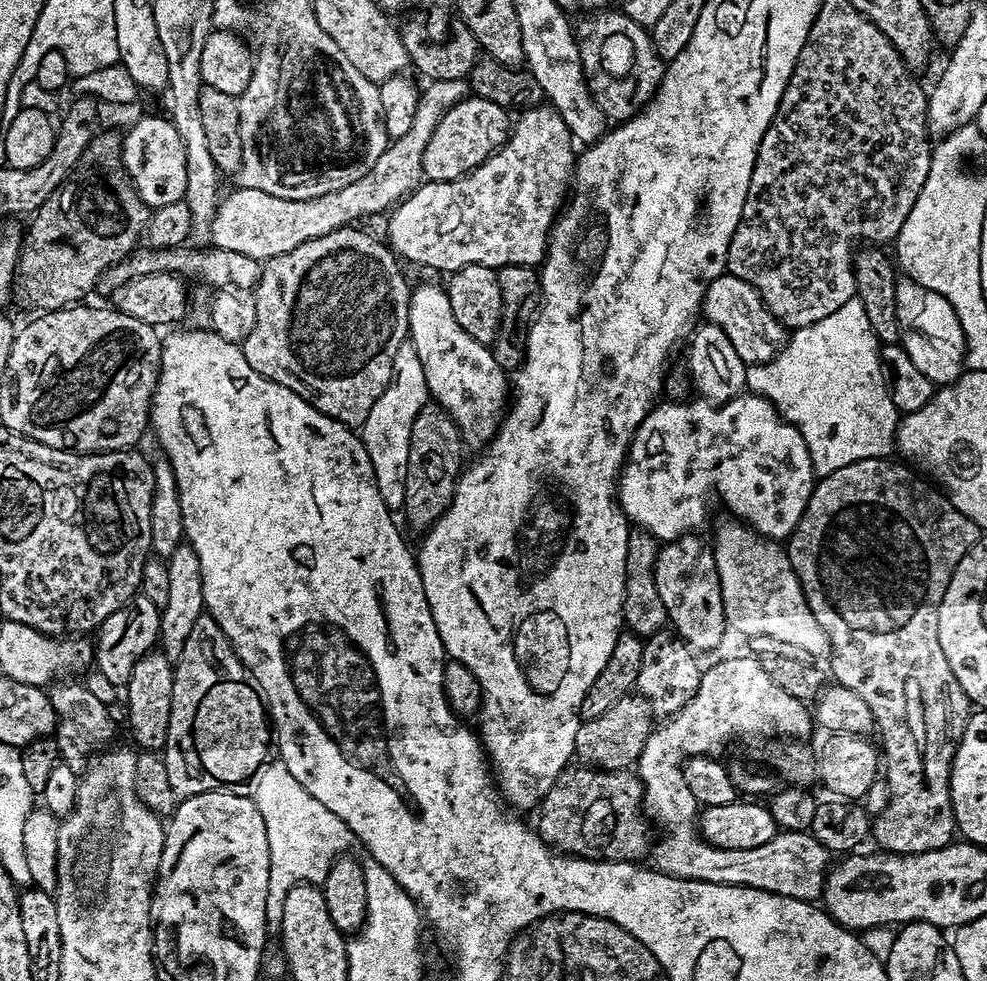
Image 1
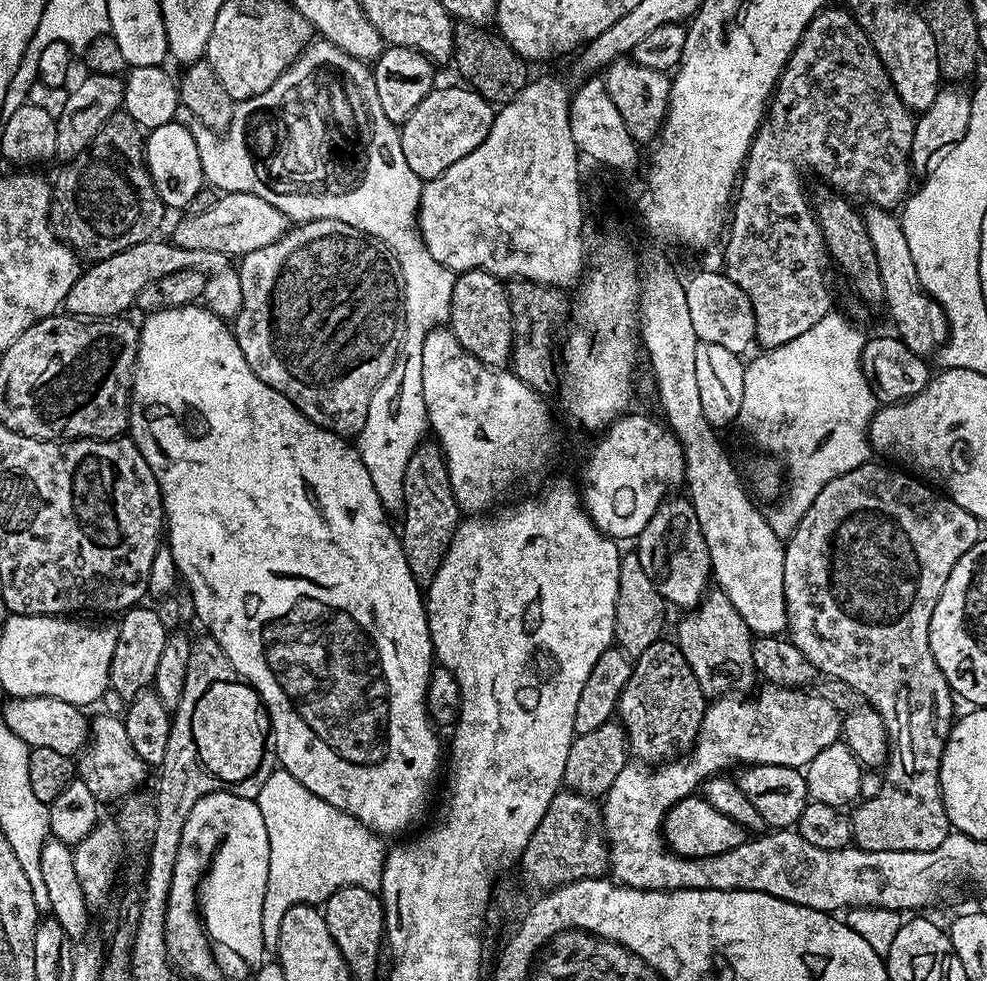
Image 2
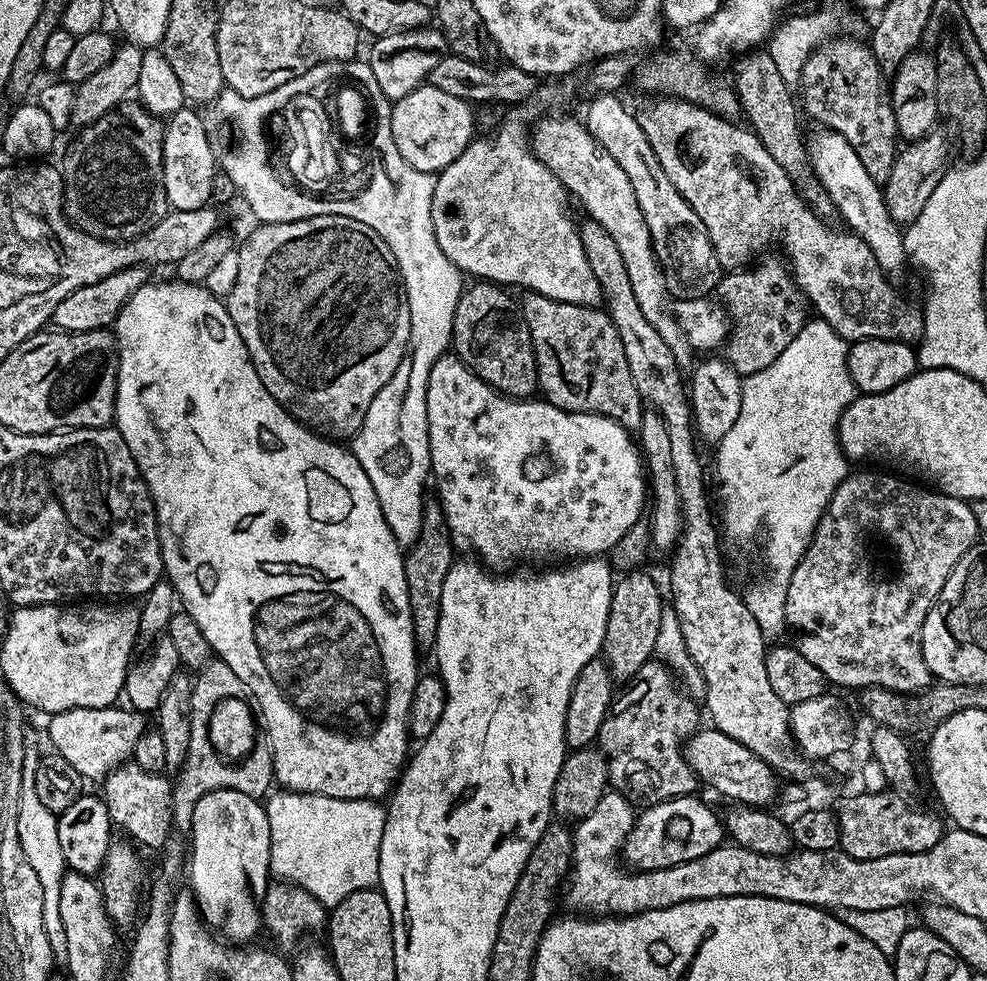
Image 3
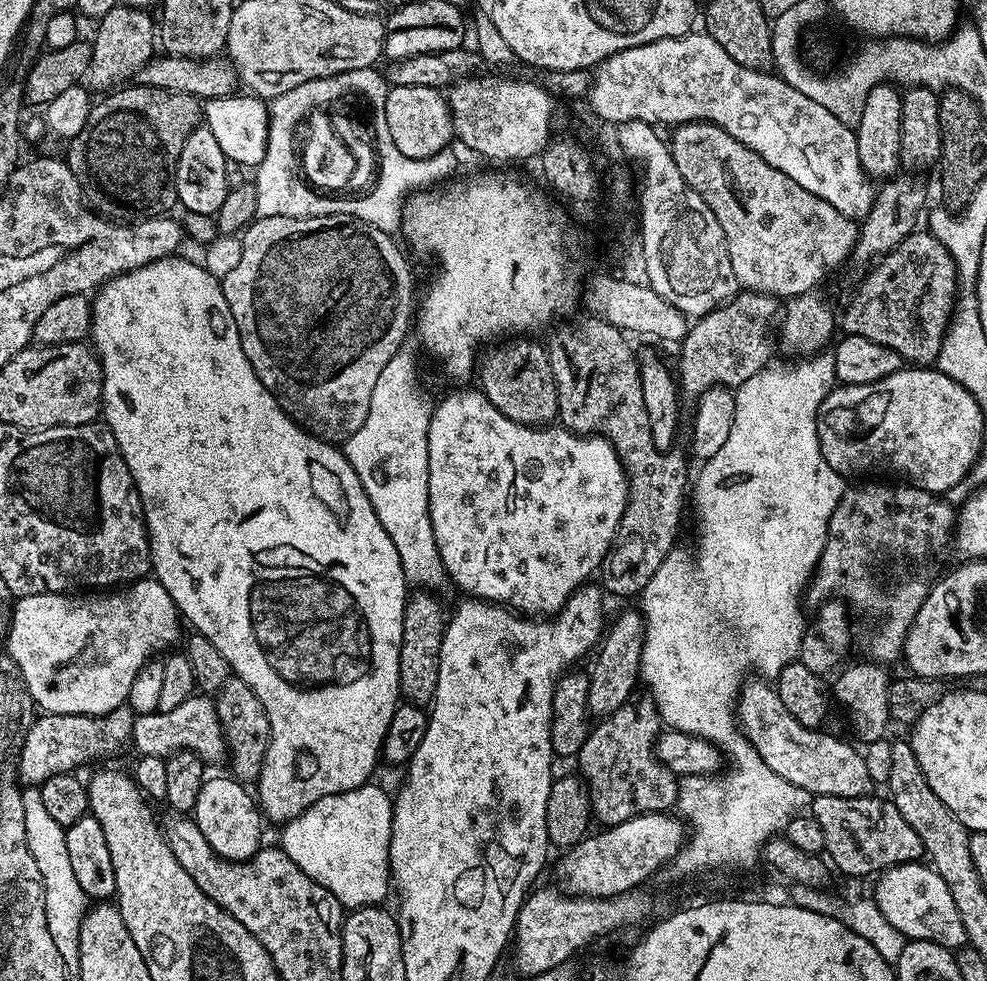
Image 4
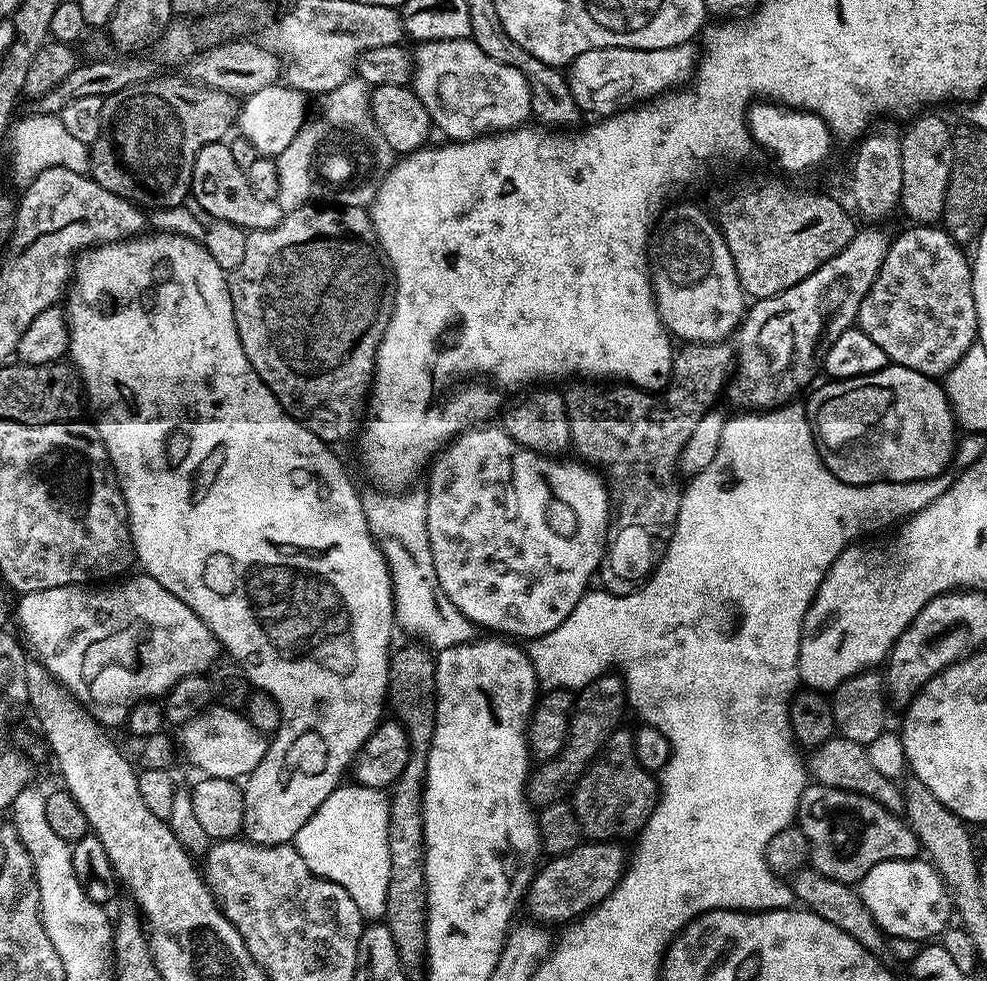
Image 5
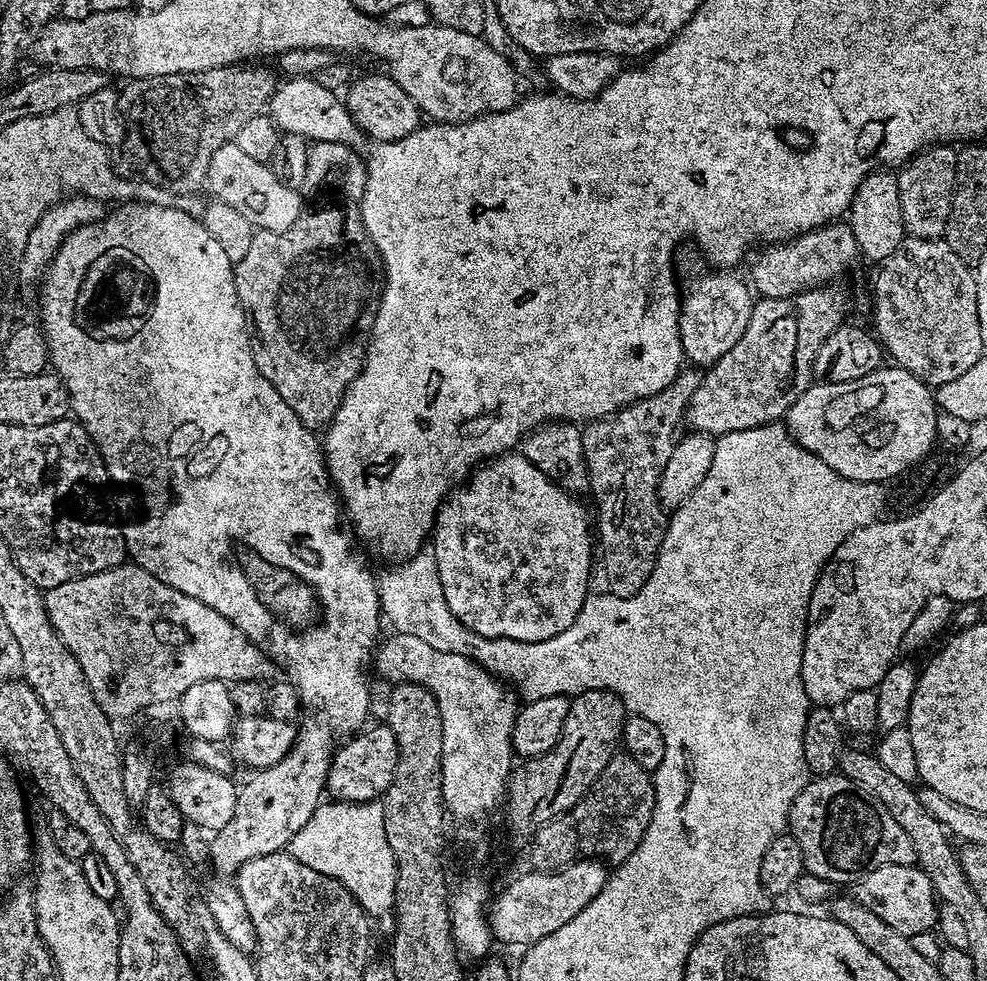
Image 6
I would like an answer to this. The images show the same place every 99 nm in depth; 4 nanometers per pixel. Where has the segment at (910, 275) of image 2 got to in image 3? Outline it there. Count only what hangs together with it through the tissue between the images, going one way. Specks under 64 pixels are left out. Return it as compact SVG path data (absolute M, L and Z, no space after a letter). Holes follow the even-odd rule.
M816 130L811 137L807 137L808 163L812 165L812 173L815 174L825 190L830 194L838 209L839 219L844 219L849 229L861 236L870 250L877 258L878 266L886 274L900 272L904 268L904 234L901 225L894 222L890 210L884 201L881 185L874 178L870 178L866 166L862 166L862 158L842 138L842 134L831 130Z

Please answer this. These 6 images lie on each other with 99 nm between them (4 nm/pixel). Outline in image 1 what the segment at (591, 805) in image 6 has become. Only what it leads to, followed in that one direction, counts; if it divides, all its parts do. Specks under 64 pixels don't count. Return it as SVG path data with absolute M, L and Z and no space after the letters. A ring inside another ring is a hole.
M661 630L644 640L642 666L638 666L635 691L643 696L649 709L660 718L667 718L677 712L698 690L702 664L695 660L693 649L689 648L675 631Z

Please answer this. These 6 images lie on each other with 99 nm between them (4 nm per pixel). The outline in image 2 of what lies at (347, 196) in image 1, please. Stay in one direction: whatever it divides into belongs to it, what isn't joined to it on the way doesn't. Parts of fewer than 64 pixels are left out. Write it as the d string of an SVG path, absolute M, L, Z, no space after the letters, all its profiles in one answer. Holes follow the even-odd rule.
M229 192L219 198L221 200L210 205L205 212L186 217L170 233L172 243L186 250L214 250L229 258L243 258L247 252L270 246L270 242L282 238L290 227L288 217L270 206L266 198L258 198L258 194Z

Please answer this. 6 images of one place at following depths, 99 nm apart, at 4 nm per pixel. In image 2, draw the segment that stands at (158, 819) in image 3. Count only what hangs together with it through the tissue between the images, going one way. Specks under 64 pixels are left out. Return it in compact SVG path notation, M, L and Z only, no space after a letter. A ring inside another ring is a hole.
M99 715L91 717L88 742L78 756L78 776L86 782L86 786L90 786L90 794L94 794L97 801L119 802L131 792L145 787L144 779L150 768L142 758L138 758L138 750L134 750L130 743L123 719L120 716Z

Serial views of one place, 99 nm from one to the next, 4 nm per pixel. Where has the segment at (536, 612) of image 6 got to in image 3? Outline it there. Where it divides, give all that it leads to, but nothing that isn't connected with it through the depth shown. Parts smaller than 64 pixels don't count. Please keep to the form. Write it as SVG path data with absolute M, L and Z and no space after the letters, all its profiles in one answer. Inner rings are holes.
M441 354L430 370L426 390L426 418L428 419L428 445L430 446L431 479L436 480L438 503L444 511L444 525L452 539L453 549L473 548L479 563L492 570L504 570L515 560L548 560L551 556L564 558L600 558L612 548L635 524L641 523L640 511L646 508L646 465L633 433L614 422L609 416L593 412L567 412L543 398L513 398L494 390L474 370L470 370L455 354Z

